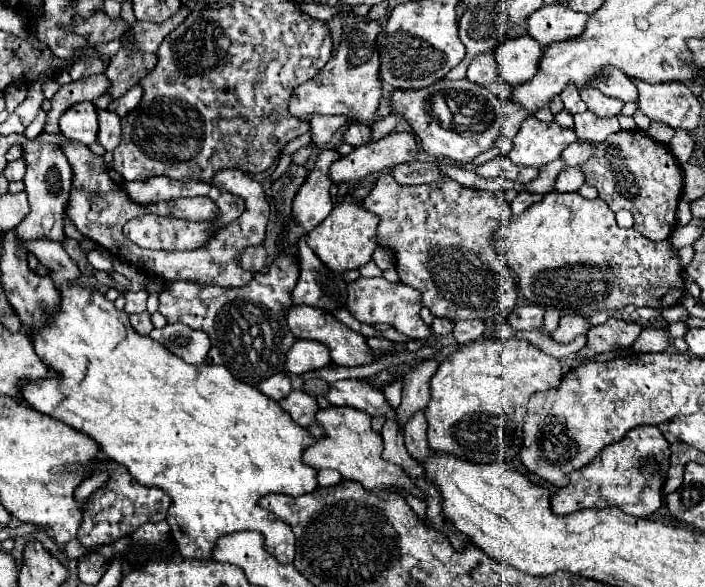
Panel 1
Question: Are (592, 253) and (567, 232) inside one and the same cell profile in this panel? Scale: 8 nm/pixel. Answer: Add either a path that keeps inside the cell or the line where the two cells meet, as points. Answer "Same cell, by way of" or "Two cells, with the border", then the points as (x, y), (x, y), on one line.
Same cell, by way of (580, 247)

